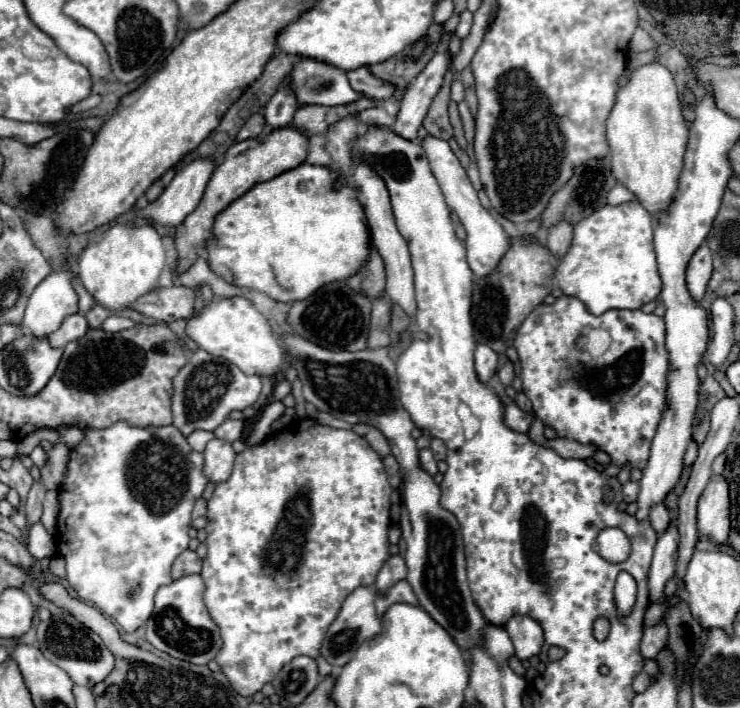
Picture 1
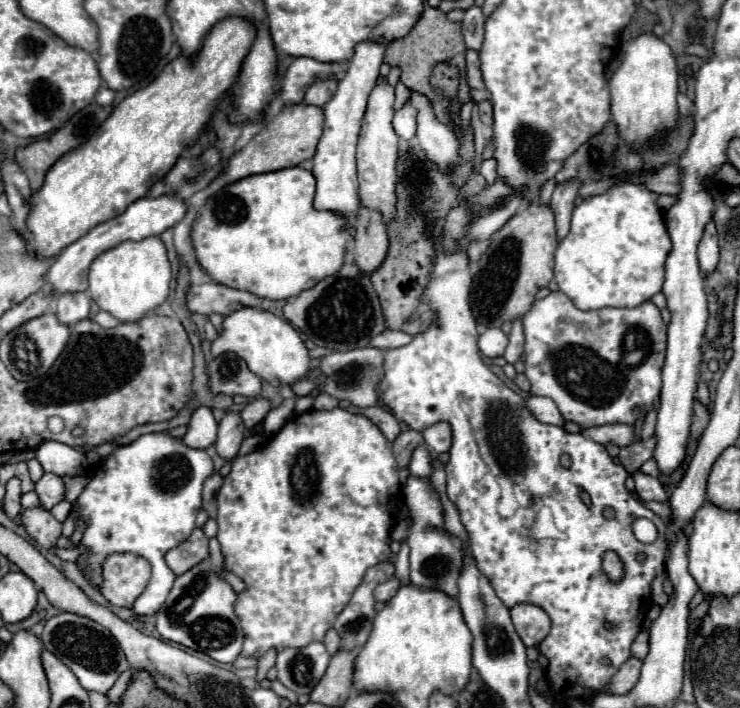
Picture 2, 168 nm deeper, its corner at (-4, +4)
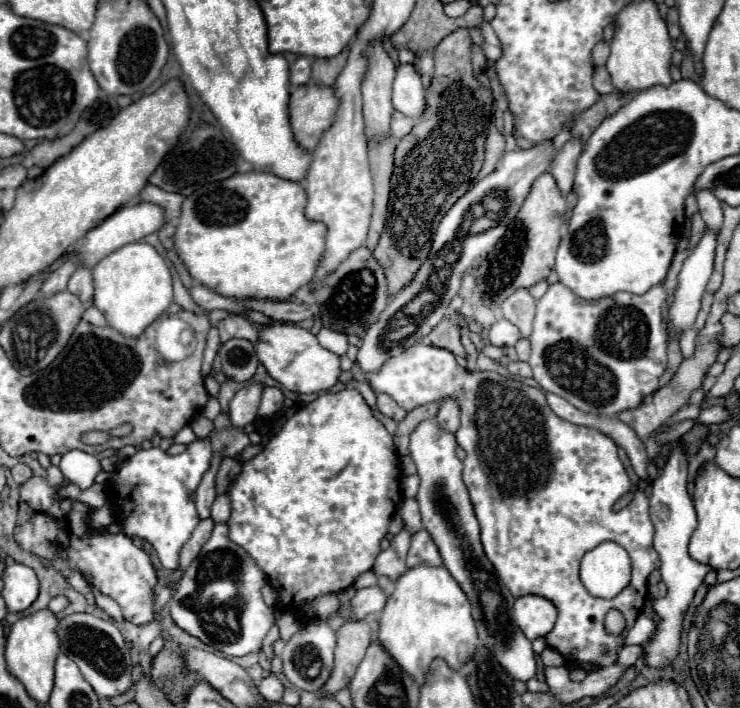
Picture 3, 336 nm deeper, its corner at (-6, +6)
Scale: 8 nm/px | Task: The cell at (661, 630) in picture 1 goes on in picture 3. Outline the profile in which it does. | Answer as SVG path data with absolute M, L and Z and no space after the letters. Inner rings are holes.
M623 646L623 648L617 652L617 664L629 668L629 666L633 666L633 664L637 662L637 658L639 658L641 652L643 652L641 646Z

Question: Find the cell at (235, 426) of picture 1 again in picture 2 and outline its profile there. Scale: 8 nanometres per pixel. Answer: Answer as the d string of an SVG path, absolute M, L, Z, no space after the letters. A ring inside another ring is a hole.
M257 398L257 400L251 402L251 404L247 404L247 406L241 410L241 420L243 420L245 428L253 428L257 422L261 422L261 420L267 416L269 410L271 410L269 402L267 402L267 400L261 400L261 398Z

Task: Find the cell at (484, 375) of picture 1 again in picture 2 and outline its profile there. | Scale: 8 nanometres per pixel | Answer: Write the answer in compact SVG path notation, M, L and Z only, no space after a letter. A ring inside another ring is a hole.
M487 328L481 336L479 336L479 350L485 358L497 358L503 356L507 346L507 336L503 334L503 330L499 328Z

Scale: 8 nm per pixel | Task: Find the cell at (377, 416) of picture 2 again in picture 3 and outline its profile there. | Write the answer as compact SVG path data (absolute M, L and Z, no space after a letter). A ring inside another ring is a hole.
M383 392L377 394L377 408L379 408L379 412L383 416L393 418L395 422L401 422L405 418L405 414L407 414L405 408L401 408L389 394L383 394Z

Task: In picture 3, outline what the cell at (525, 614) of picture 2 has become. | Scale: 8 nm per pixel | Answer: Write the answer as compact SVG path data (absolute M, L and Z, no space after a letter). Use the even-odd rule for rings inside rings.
M527 594L515 600L513 606L513 616L517 626L523 630L523 634L529 640L535 640L539 636L545 636L551 632L557 620L557 608L551 600L537 596L537 594Z

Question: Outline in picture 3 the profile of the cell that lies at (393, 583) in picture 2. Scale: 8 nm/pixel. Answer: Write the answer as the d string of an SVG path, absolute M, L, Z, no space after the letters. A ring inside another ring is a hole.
M373 586L373 588L363 588L363 590L357 590L355 596L351 598L351 608L339 604L337 608L337 614L343 618L343 620L363 620L367 614L377 614L383 610L387 602L387 594L379 588L379 586Z

